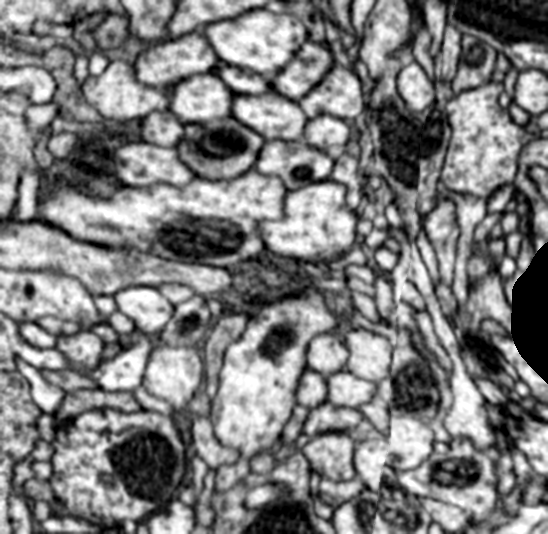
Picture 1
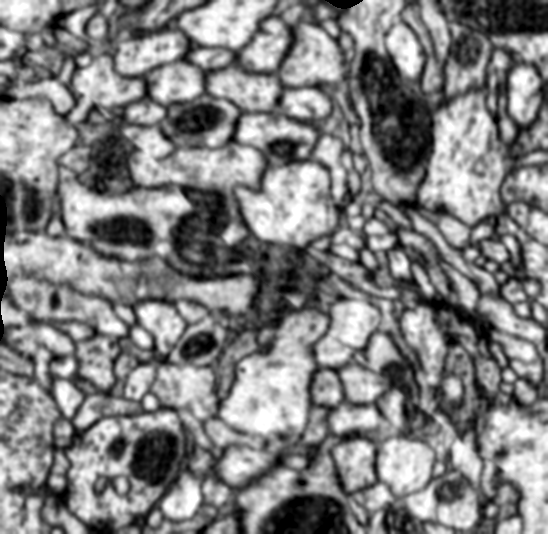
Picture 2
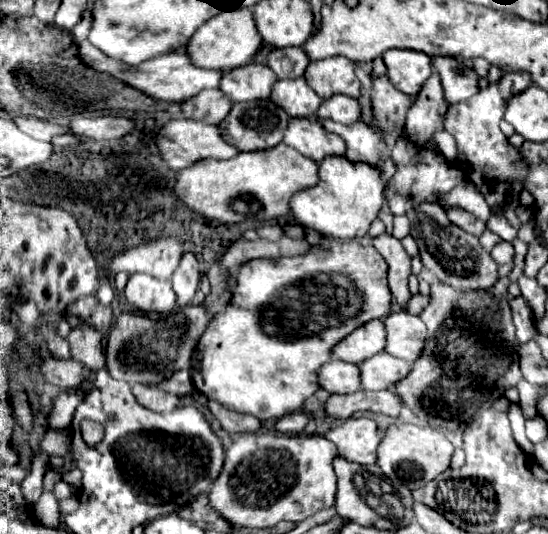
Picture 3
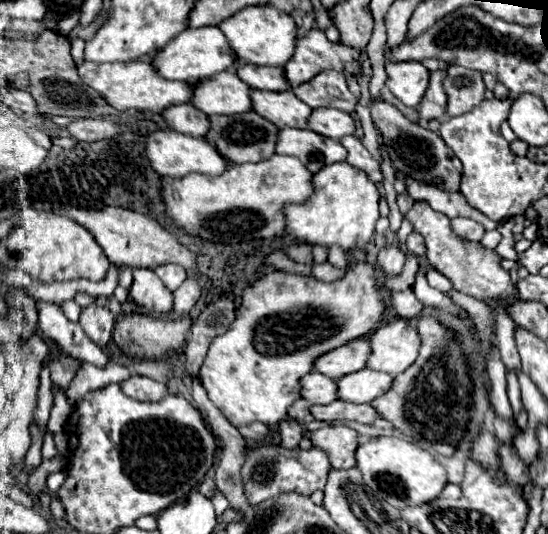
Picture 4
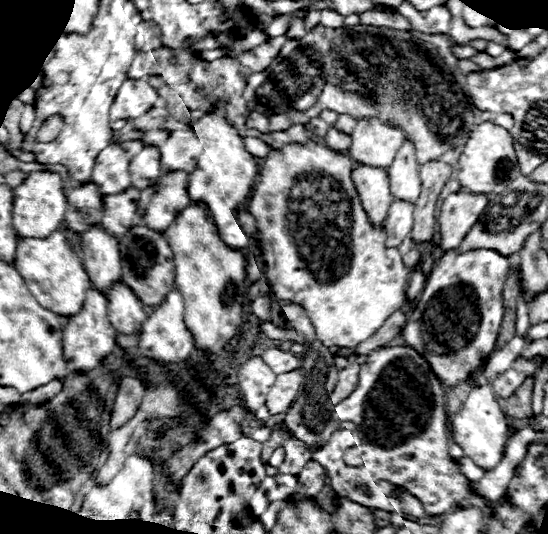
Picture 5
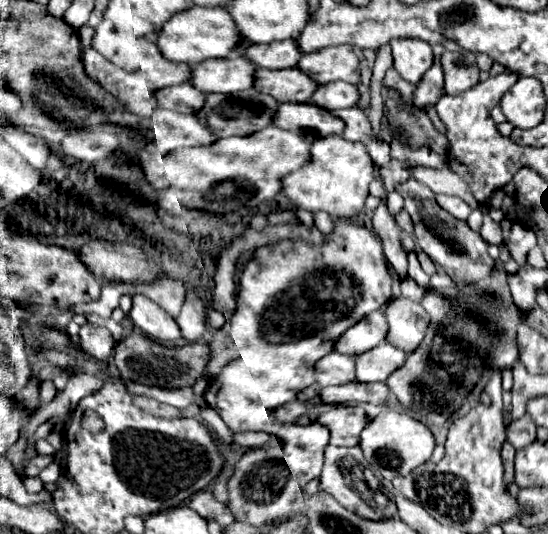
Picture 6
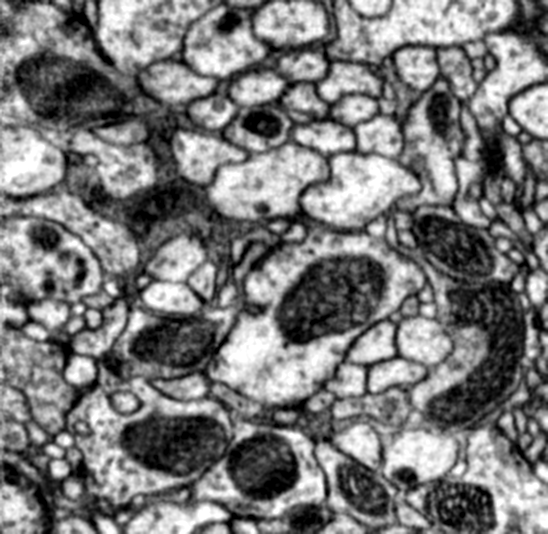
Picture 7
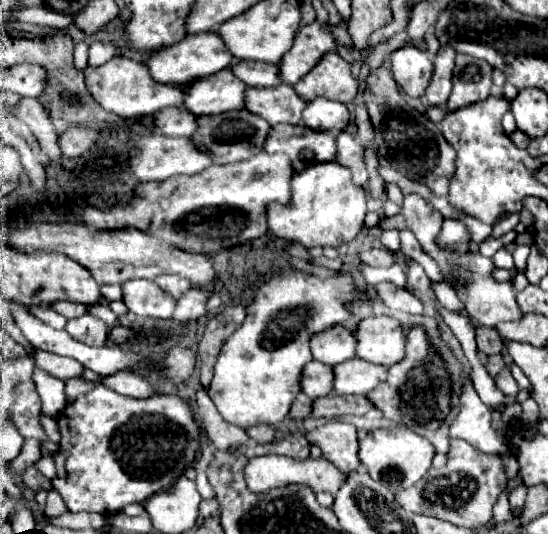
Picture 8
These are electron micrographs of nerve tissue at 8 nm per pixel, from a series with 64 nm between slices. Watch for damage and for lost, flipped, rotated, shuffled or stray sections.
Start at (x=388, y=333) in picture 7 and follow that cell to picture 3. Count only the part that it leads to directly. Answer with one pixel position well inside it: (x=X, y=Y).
(x=369, y=340)

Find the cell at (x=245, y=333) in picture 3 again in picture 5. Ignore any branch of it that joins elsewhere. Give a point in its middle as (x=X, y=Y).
(x=318, y=248)

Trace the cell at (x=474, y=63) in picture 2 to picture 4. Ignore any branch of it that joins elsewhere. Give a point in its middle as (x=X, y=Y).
(x=465, y=88)

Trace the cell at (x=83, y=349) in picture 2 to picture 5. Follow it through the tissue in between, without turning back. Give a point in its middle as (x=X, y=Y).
(x=298, y=454)

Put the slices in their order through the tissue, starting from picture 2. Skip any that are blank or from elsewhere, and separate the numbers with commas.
2, 1, 8, 4, 6, 3, 5, 7

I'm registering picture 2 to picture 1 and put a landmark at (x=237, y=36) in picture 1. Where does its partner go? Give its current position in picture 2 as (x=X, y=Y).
(x=215, y=17)

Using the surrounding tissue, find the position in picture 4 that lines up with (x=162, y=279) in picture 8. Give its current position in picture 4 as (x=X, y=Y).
(x=163, y=272)

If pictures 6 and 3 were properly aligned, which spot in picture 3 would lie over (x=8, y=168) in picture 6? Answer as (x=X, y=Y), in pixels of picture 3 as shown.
(x=10, y=144)

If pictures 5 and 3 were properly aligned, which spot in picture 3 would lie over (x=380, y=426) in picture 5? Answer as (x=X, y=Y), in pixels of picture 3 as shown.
(x=137, y=457)

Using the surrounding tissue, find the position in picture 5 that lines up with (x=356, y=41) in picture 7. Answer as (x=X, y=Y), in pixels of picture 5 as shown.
(x=82, y=146)

